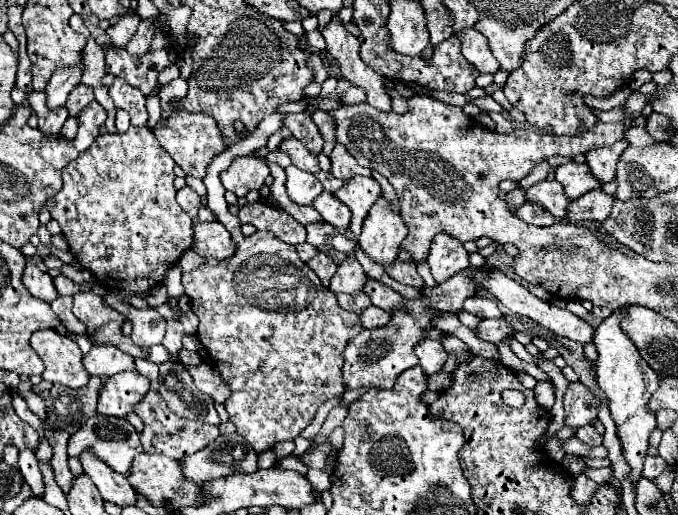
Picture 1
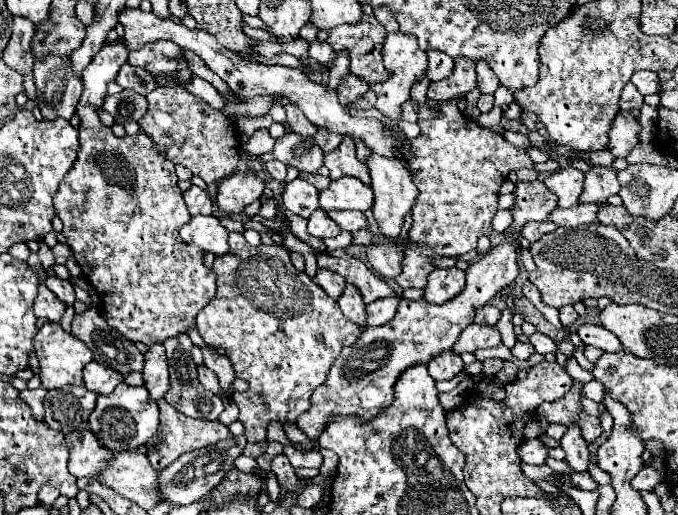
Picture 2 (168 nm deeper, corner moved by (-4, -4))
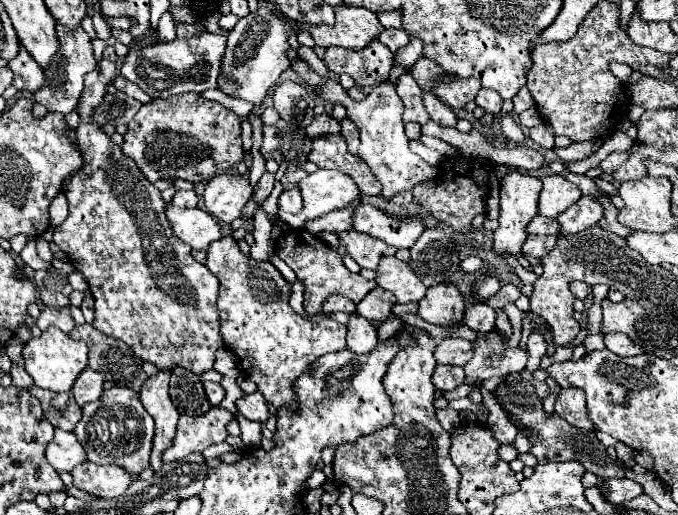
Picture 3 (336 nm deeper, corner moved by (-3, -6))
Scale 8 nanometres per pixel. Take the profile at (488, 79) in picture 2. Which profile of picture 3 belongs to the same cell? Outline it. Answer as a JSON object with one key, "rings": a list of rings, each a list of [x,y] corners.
{"rings":[[[481,88],[475,102],[485,110],[485,112],[491,112],[491,114],[499,114],[501,110],[501,104],[503,104],[503,98],[499,96],[499,92],[493,92],[491,88]]]}

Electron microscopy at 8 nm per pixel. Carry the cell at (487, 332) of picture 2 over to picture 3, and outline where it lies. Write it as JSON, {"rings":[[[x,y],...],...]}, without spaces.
{"rings":[[[445,338],[433,352],[437,364],[465,366],[473,358],[473,342],[465,338]]]}

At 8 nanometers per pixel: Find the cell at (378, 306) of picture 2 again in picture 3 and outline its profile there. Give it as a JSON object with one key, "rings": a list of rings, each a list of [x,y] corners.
{"rings":[[[375,288],[371,290],[371,294],[367,294],[359,304],[357,304],[357,314],[365,316],[371,322],[385,322],[391,314],[391,306],[395,304],[395,296],[391,296],[391,292],[383,290],[383,288]]]}

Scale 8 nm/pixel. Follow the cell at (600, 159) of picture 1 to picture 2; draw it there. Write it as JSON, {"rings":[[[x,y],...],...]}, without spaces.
{"rings":[[[592,166],[592,170],[586,174],[584,192],[580,194],[578,204],[604,204],[612,194],[618,194],[618,190],[620,184],[612,168]]]}

